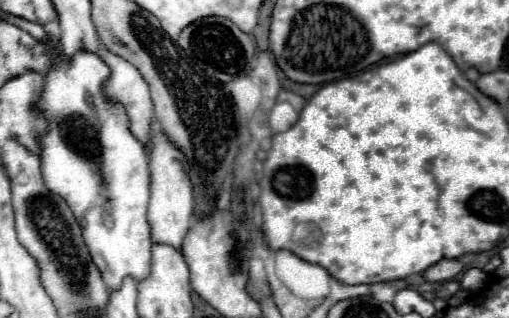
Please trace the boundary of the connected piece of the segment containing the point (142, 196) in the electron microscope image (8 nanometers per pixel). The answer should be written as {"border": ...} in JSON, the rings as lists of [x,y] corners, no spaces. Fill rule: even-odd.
{"border":[[[79,49],[73,57],[55,53],[33,113],[47,121],[47,131],[39,135],[45,185],[61,195],[75,213],[105,285],[119,289],[127,275],[145,279],[151,265],[153,241],[147,225],[149,153],[131,133],[123,105],[103,93],[109,77],[111,69],[99,53],[87,49]]]}

